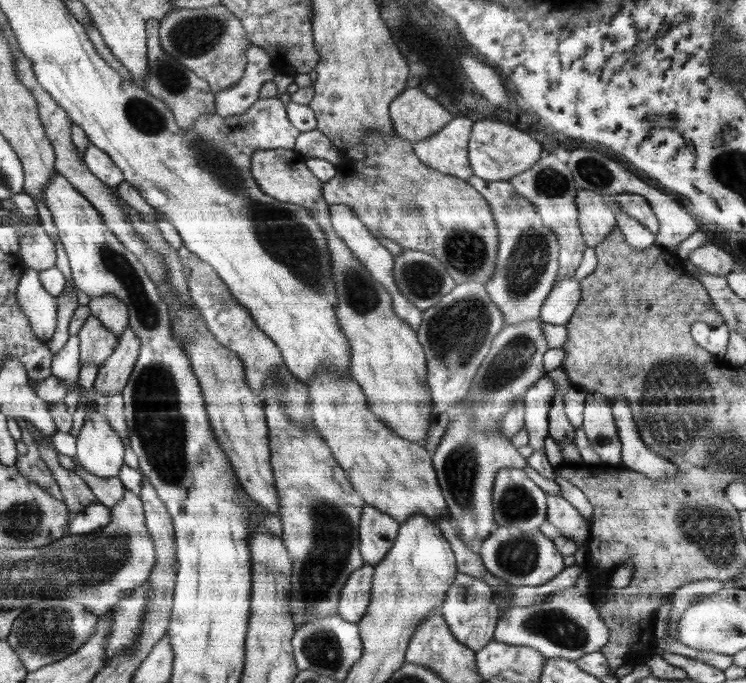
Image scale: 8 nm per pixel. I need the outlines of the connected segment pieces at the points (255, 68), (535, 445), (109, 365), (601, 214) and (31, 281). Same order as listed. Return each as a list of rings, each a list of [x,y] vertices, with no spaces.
[[[248,45],[244,75],[232,87],[220,89],[215,94],[215,112],[226,118],[248,111],[259,99],[259,92],[265,82],[272,81],[278,73],[272,57],[264,48]]]
[[[548,376],[540,378],[523,394],[524,428],[529,434],[529,444],[536,452],[545,450],[544,440],[549,436],[549,412],[555,395],[556,384]]]
[[[130,323],[118,337],[114,352],[99,365],[94,381],[92,392],[102,396],[114,396],[123,392],[140,352],[140,340],[132,332]]]
[[[578,190],[575,203],[584,242],[596,248],[617,226],[613,208],[605,197],[586,190]]]
[[[24,271],[16,296],[19,298],[20,308],[27,314],[36,338],[48,342],[56,332],[58,324],[57,297],[52,296],[42,286],[38,271]]]

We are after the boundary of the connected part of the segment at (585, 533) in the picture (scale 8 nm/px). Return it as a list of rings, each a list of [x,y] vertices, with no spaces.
[[[547,493],[546,500],[546,520],[554,526],[556,533],[577,544],[586,544],[591,536],[590,521],[561,496]]]

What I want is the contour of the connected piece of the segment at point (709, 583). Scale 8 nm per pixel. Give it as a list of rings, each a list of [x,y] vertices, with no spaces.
[[[704,579],[685,584],[672,593],[673,596],[673,614],[669,632],[666,638],[674,638],[677,636],[678,620],[681,618],[682,612],[702,596],[707,596],[710,593],[719,592],[724,586],[722,581]]]

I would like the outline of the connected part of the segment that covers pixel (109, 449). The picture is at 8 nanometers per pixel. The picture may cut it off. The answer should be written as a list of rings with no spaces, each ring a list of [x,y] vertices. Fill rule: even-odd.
[[[98,410],[85,416],[76,448],[79,464],[94,476],[117,477],[124,465],[124,442]]]

